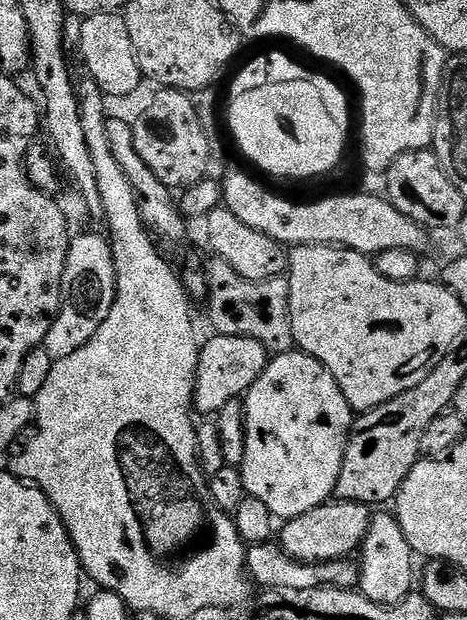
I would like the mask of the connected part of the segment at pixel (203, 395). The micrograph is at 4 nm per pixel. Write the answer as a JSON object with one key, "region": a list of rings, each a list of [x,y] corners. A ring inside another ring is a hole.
{"region":[[[211,335],[208,341],[202,342],[199,350],[199,366],[195,376],[195,404],[194,408],[203,413],[218,414],[225,403],[242,398],[251,384],[258,379],[261,371],[266,367],[269,360],[269,354],[265,346],[257,339],[252,337],[225,337],[222,335]]]}

